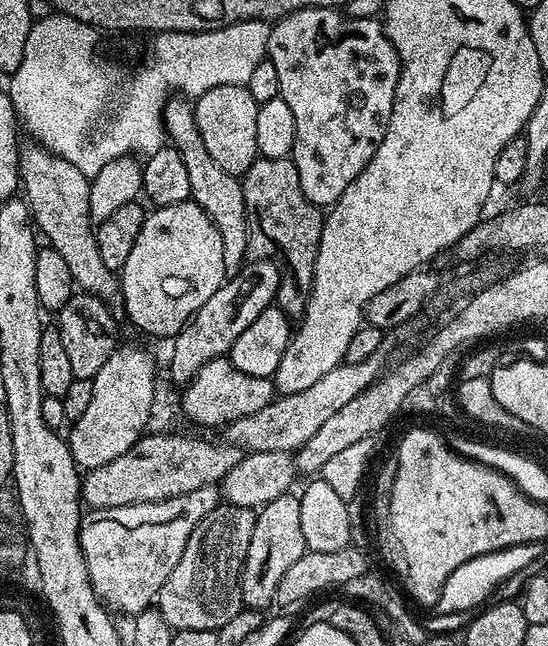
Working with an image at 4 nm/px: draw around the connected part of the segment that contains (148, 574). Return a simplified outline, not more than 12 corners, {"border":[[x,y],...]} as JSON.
{"border":[[217,485],[182,494],[186,514],[134,530],[132,554],[108,558],[97,600],[134,618],[159,597]]}

